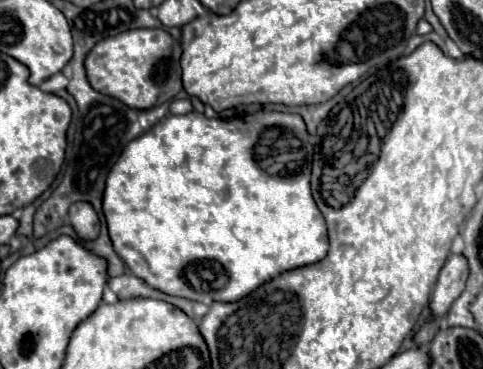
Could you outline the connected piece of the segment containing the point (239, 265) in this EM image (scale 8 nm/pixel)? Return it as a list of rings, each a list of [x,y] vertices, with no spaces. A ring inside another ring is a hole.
[[[261,110],[255,114],[245,114],[227,120],[205,118],[205,114],[201,112],[189,112],[181,116],[169,114],[161,122],[157,122],[149,132],[131,140],[107,176],[107,186],[103,194],[103,214],[109,226],[113,248],[137,278],[141,278],[151,288],[157,288],[165,294],[181,296],[203,304],[241,300],[241,296],[247,296],[249,292],[253,292],[253,288],[259,288],[261,284],[269,282],[273,276],[279,276],[281,272],[293,268],[315,264],[317,260],[325,258],[325,252],[329,250],[327,226],[311,196],[311,184],[309,184],[311,160],[313,160],[313,144],[309,142],[309,132],[299,114]]]

